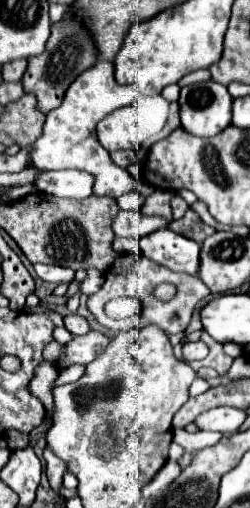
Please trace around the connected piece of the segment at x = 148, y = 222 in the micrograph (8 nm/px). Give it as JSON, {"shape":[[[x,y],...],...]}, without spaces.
{"shape":[[[121,210],[119,216],[113,222],[113,232],[115,236],[125,236],[125,238],[143,238],[157,228],[165,228],[169,222],[163,216],[143,216],[141,212],[125,212]]]}

